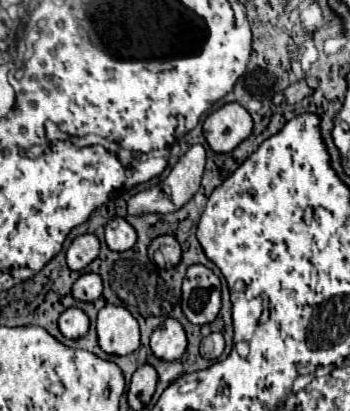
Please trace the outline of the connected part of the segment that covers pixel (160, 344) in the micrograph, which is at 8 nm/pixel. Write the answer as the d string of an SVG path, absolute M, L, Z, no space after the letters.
M166 319L150 337L152 353L162 361L176 361L186 351L186 333L176 319Z

